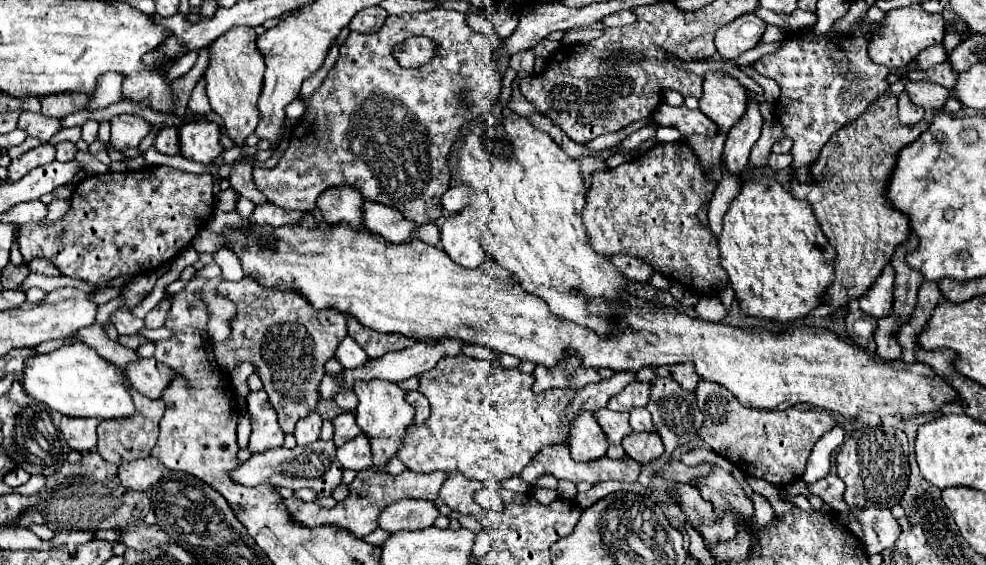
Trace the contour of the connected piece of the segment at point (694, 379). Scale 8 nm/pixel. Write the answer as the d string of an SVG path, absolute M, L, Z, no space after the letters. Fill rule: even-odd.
M684 363L684 365L664 365L664 367L658 367L658 375L660 377L672 377L686 391L694 391L696 385L698 385L698 381L700 381L700 377L694 371L694 365L688 365L688 363Z

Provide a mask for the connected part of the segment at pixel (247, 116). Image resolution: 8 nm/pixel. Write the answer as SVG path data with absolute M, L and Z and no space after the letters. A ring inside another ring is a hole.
M240 27L240 29L230 29L230 33L222 33L216 41L212 41L212 45L208 45L210 63L204 73L206 93L208 93L212 109L224 119L224 127L236 145L244 145L244 139L254 133L258 119L260 119L256 101L258 101L258 97L262 93L262 85L264 85L264 57L256 49L256 37L258 35L252 27Z

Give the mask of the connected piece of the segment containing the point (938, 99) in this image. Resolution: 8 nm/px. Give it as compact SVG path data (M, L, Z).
M902 77L900 81L904 81L904 91L910 95L910 101L912 101L914 105L924 107L926 111L942 109L944 101L946 101L948 95L950 95L948 89L944 89L942 85L936 85L936 83L908 81L906 77Z

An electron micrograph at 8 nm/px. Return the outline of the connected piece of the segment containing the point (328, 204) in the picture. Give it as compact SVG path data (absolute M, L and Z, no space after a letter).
M334 187L324 191L316 203L330 225L344 221L354 229L364 229L364 199L358 189Z

